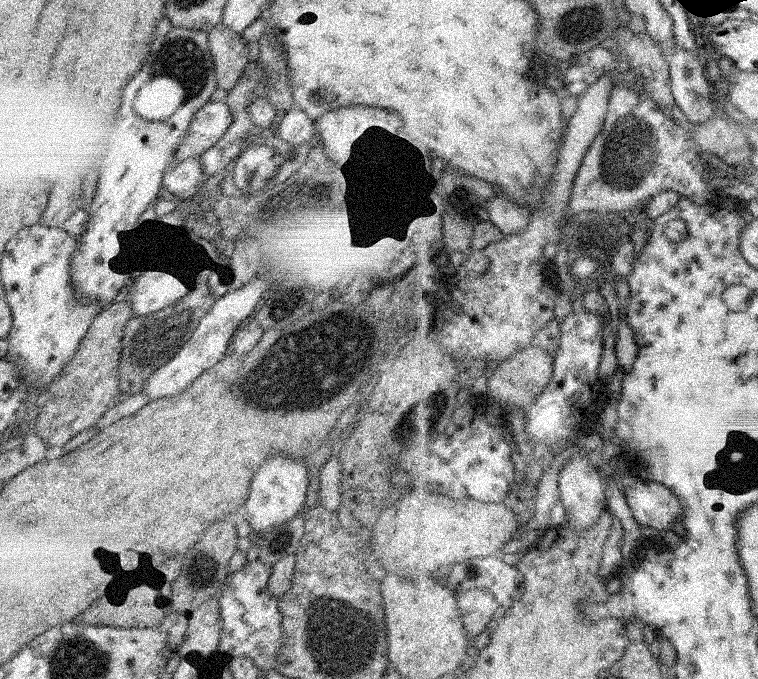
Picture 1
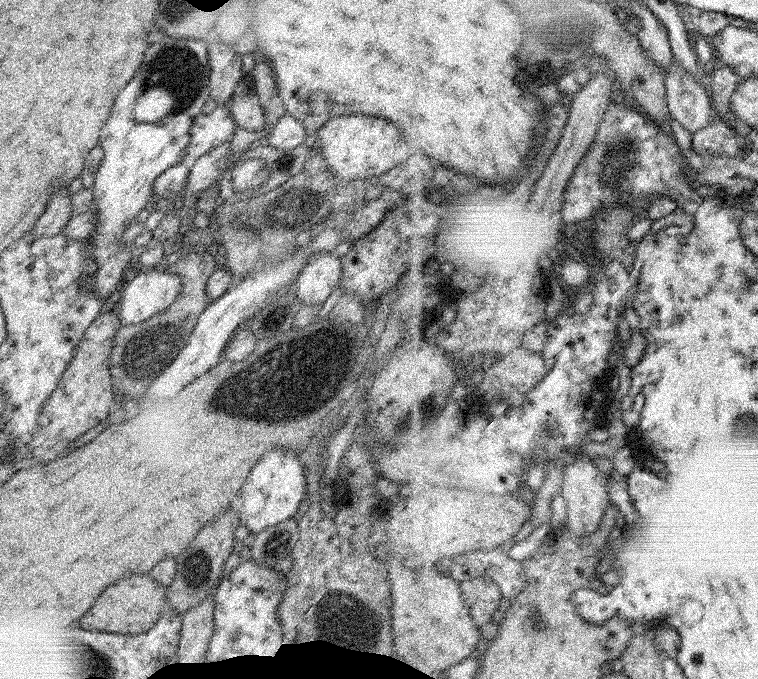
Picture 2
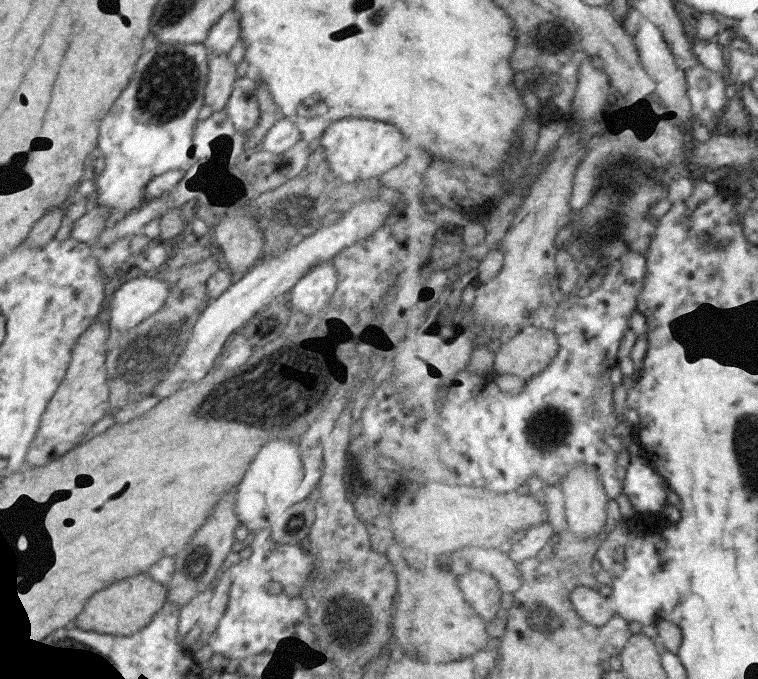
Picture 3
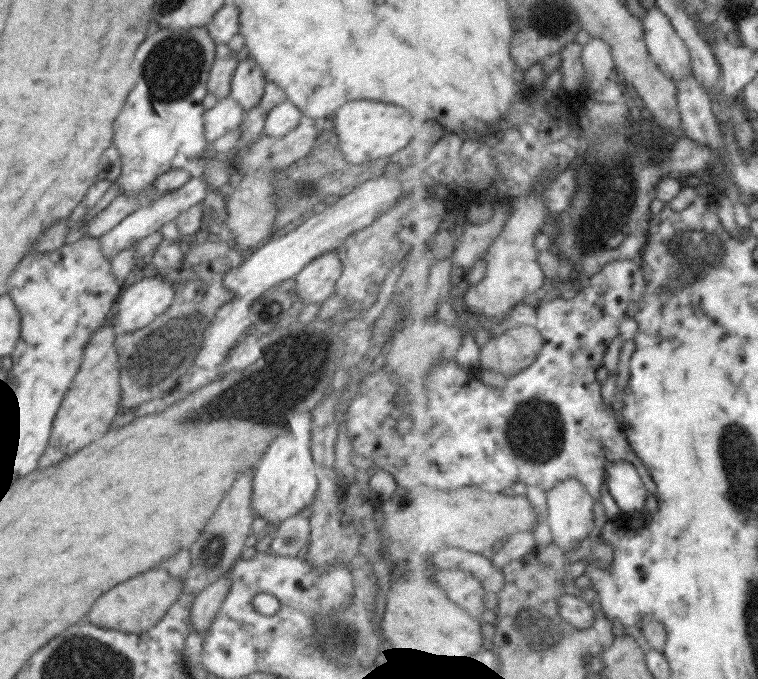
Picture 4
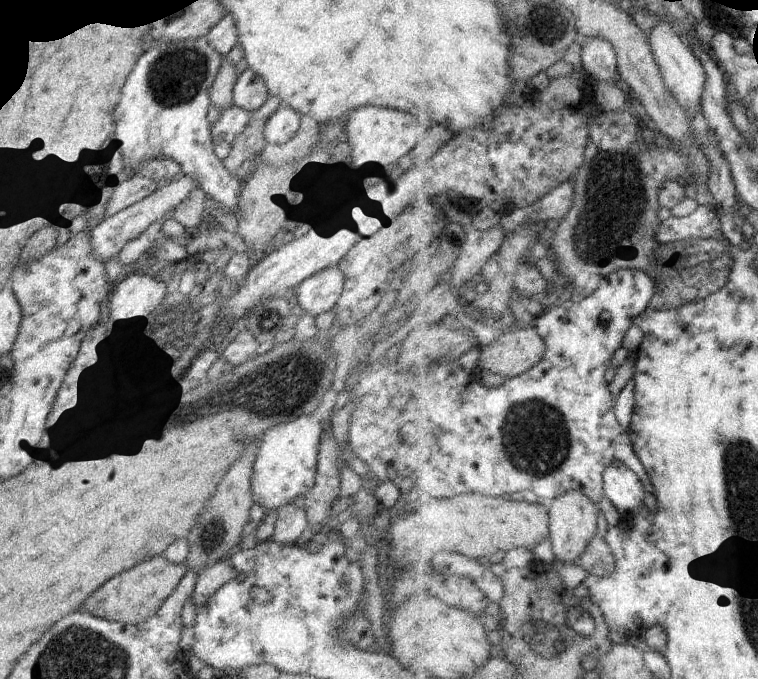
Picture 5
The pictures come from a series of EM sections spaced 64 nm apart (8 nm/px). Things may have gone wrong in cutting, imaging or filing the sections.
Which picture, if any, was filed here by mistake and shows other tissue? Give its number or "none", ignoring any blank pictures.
none

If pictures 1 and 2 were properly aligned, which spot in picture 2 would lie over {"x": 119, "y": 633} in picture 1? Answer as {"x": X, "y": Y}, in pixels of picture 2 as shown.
{"x": 113, "y": 640}

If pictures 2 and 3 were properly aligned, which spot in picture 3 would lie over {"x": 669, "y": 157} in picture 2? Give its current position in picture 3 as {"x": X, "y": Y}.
{"x": 684, "y": 140}

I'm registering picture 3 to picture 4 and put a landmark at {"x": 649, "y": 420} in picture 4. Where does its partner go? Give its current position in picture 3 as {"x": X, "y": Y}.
{"x": 662, "y": 418}

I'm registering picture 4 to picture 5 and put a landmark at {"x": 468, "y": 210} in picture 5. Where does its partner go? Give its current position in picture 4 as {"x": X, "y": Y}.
{"x": 464, "y": 202}

